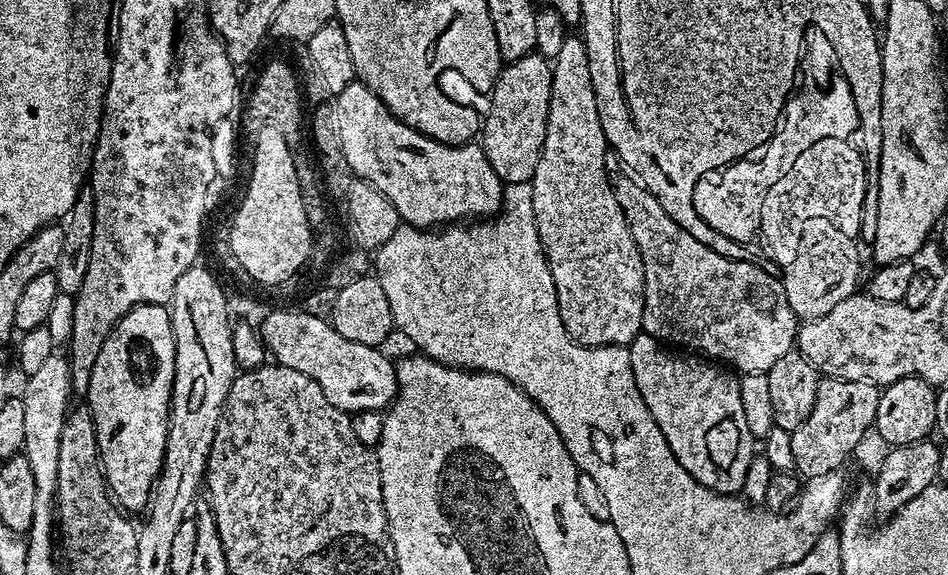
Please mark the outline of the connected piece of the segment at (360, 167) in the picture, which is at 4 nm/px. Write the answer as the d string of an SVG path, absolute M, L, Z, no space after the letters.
M359 82L335 93L334 100L346 162L359 179L388 196L405 225L436 230L469 218L491 218L499 212L504 184L479 143L443 144L424 136L403 124Z

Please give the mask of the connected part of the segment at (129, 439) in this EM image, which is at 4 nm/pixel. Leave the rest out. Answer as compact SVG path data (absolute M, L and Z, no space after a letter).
M140 304L128 311L121 320L116 321L112 331L108 334L106 342L102 342L102 350L98 350L98 362L94 362L94 370L90 374L90 386L86 393L86 407L92 414L92 421L96 427L96 444L100 447L100 460L104 470L104 476L111 493L125 509L140 508L149 503L154 492L154 485L164 466L164 452L168 449L170 429L170 409L172 405L172 383L176 373L176 343L174 342L174 330L172 329L172 317L169 309L162 304Z

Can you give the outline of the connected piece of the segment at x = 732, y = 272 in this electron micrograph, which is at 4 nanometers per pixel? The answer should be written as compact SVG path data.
M617 179L614 187L618 206L622 206L622 214L626 214L630 234L634 234L634 242L638 242L644 263L643 331L661 342L683 346L713 361L723 362L740 374L771 372L778 358L793 351L798 331L798 317L786 298L783 279L779 275L771 276L766 269L748 260L731 260L723 256L711 243L703 244L696 232L682 230L682 226L678 226L678 222L674 222L674 218L662 210L662 202L658 202L658 198L654 198L654 194L650 194L639 179L631 179Z

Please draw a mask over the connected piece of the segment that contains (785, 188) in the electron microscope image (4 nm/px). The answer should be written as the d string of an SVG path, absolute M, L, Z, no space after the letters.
M831 136L814 142L814 146L800 154L798 162L794 162L794 166L790 166L788 172L782 174L778 182L774 182L774 186L770 186L762 206L760 232L768 239L768 248L774 255L780 256L779 258L791 258L802 254L802 250L806 250L806 242L812 240L812 234L820 236L820 226L840 228L836 232L842 234L842 238L846 240L850 236L862 238L864 199L870 194L870 177L865 153L861 149L859 152L852 142L851 139L842 136Z

